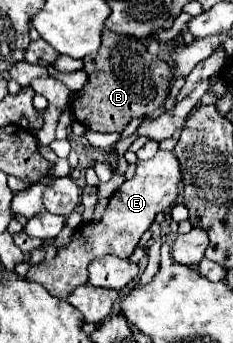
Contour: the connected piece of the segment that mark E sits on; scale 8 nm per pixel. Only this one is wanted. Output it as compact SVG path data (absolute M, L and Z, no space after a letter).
M157 151L153 159L139 161L135 177L127 179L109 197L103 217L99 221L81 223L73 231L71 241L63 245L51 261L31 265L33 269L27 271L25 279L41 283L57 299L67 299L75 287L87 283L87 265L93 259L101 255L117 255L121 259L127 259L135 251L141 235L151 227L157 211L169 209L173 201L179 197L179 187L181 187L179 183L181 183L181 171L179 171L177 157L171 151Z

